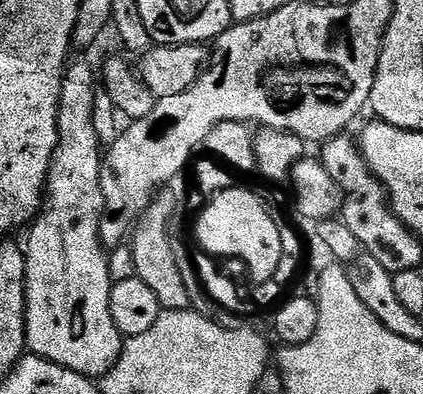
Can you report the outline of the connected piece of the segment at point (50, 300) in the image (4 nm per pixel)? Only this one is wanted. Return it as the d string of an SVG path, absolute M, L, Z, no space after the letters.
M73 59L65 67L58 110L58 146L52 155L46 195L42 211L37 215L28 234L24 253L26 262L26 345L33 357L74 370L89 378L103 378L118 362L122 337L110 314L110 294L114 275L108 269L106 249L100 243L100 224L105 218L102 198L102 145L98 130L94 130L94 94L98 87L98 72L84 60Z

